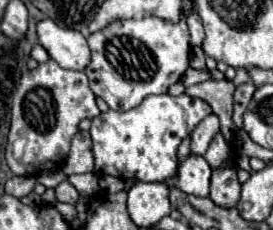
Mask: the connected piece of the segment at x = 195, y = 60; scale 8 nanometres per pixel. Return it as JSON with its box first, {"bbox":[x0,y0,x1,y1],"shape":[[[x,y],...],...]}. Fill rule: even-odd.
{"bbox":[188,46,206,70],"shape":[[[200,46],[192,48],[188,64],[190,64],[190,68],[196,68],[196,70],[204,70],[206,68],[206,56],[204,56],[204,52],[202,52]]]}

